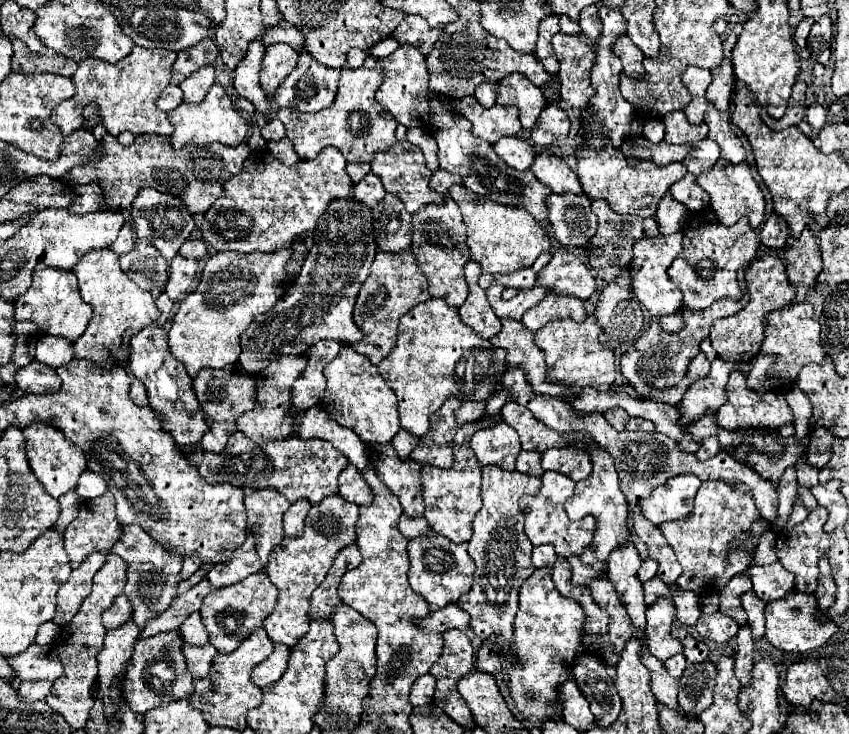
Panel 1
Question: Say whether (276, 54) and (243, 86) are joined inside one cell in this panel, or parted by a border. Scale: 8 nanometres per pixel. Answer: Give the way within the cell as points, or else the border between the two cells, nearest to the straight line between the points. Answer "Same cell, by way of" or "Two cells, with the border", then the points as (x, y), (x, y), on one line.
Two cells, with the border (266, 46), (266, 51), (263, 57), (263, 62), (260, 70), (260, 86), (261, 89), (263, 89), (264, 94), (267, 95), (267, 97), (271, 98)

